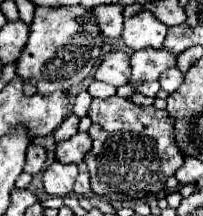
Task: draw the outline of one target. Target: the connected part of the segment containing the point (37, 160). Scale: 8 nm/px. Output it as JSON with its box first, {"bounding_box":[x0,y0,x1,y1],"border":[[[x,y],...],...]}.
{"bounding_box":[23,144,47,176],"border":[[[31,144],[31,146],[27,148],[27,160],[25,160],[25,168],[23,168],[23,170],[25,170],[27,174],[35,176],[37,172],[43,170],[45,160],[47,160],[47,152],[45,152],[45,148]]]}

